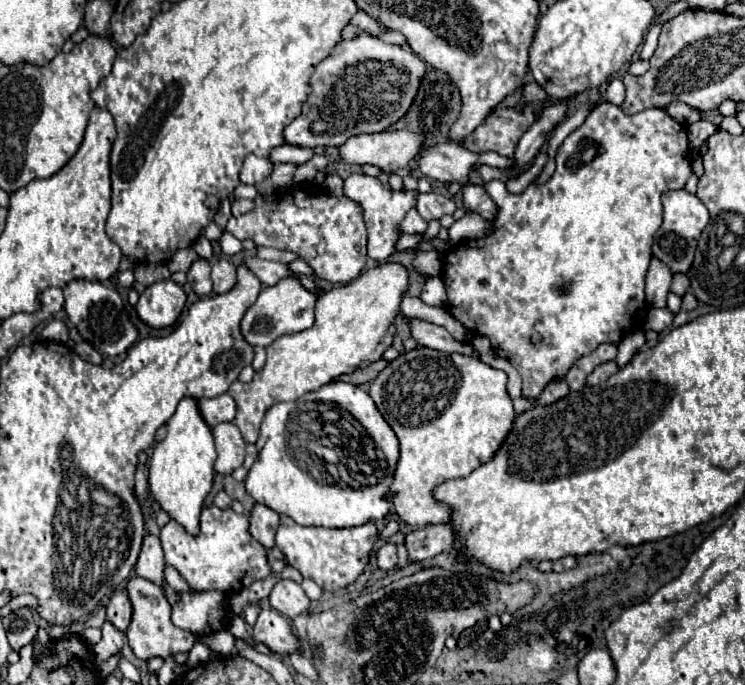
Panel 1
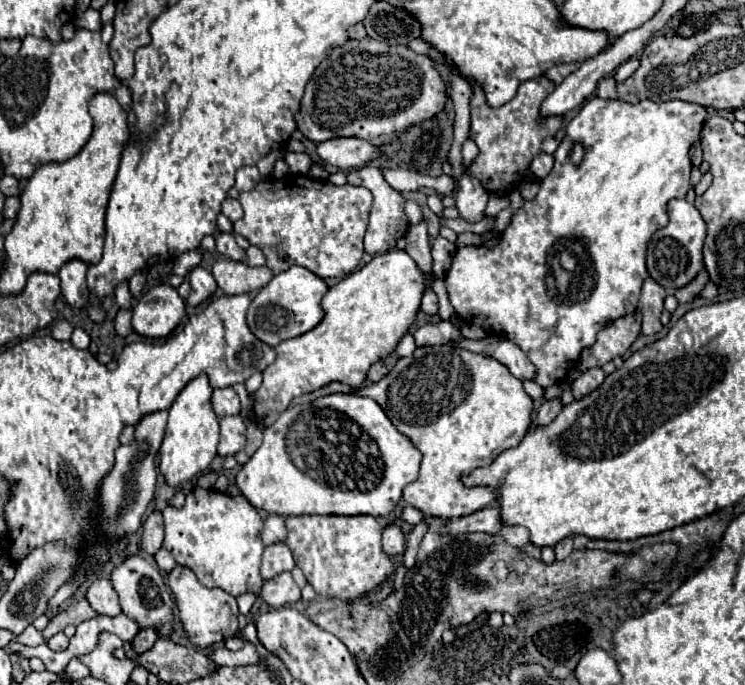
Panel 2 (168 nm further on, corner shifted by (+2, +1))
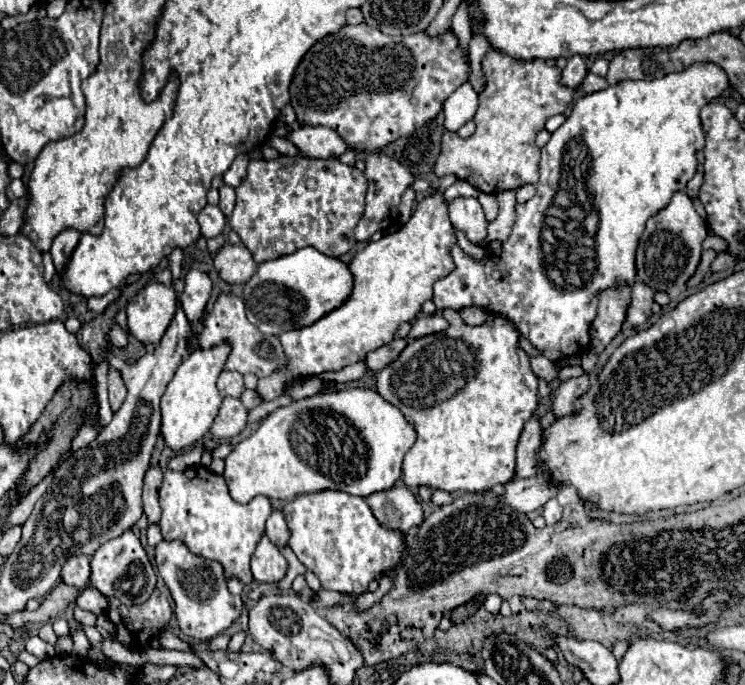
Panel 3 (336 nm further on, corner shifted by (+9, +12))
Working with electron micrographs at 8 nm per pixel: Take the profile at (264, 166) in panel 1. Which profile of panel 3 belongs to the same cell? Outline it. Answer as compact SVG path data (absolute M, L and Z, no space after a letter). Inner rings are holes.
M238 154L236 160L232 162L232 166L228 168L228 172L224 174L224 182L228 186L236 188L246 178L246 166L248 166L248 156L246 154Z

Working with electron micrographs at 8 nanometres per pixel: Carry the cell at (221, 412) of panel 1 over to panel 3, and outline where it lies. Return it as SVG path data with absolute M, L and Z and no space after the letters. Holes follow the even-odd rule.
M222 372L218 378L218 390L224 396L234 396L240 398L240 394L244 392L244 382L242 382L242 374L240 372Z

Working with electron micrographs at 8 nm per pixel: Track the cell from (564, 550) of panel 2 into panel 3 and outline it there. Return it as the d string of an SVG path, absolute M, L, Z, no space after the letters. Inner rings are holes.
M550 498L550 500L544 504L544 508L542 508L542 516L546 518L548 524L556 524L556 522L560 520L560 516L562 516L562 506L558 504L556 498Z

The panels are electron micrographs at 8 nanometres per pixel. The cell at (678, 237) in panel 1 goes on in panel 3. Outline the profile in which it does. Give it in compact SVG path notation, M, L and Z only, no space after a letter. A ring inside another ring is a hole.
M676 192L666 208L656 212L644 228L644 234L640 238L638 250L636 250L636 278L650 286L656 292L668 292L674 286L686 286L686 282L692 278L696 272L696 266L700 262L700 252L702 252L702 240L706 238L706 222L698 216L694 210L692 200L688 198L686 192Z

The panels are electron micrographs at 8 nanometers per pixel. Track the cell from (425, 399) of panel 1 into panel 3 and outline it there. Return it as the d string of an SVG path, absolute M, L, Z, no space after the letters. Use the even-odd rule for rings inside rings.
M456 316L456 320L450 322L450 326L438 334L430 334L418 340L412 340L404 352L384 370L378 372L378 394L382 398L386 398L390 404L394 404L398 410L402 410L402 414L406 416L408 422L412 422L416 426L418 432L418 440L414 442L414 446L406 452L404 456L404 484L406 486L428 486L432 490L446 490L446 492L484 492L484 490L492 490L496 486L502 486L506 482L510 482L516 474L516 444L518 438L522 434L524 422L536 412L538 408L538 376L532 372L530 362L528 362L528 354L524 350L518 348L518 336L520 332L514 328L514 324L504 318L504 316L494 316L492 322L484 322L478 326L468 326L462 322L462 318Z

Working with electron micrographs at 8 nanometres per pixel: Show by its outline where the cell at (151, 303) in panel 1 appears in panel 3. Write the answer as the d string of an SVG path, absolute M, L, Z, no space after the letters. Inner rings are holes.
M150 282L126 306L128 328L136 340L156 344L164 336L176 312L176 292L172 286Z

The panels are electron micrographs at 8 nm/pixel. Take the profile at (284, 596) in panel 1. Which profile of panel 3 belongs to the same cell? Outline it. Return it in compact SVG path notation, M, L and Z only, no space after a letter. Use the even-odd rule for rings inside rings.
M262 536L256 552L252 556L252 574L258 582L278 582L284 578L288 570L286 558L280 554L280 550L266 538Z

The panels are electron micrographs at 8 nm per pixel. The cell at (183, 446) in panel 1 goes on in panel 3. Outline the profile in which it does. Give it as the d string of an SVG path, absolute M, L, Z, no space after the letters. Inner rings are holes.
M218 344L218 348L200 348L192 350L186 360L176 368L174 378L170 380L164 396L162 396L162 436L166 446L172 450L190 448L198 442L212 426L218 408L222 404L222 396L216 388L216 380L228 360L230 344Z

